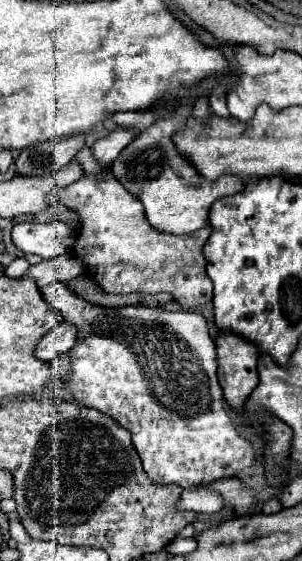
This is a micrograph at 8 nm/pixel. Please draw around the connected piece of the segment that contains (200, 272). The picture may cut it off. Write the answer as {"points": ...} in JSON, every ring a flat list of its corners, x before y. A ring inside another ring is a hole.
{"points":[[106,174,102,180,96,180,94,176,84,176,78,182,70,184,64,190,54,192,52,204,64,204,68,208,78,210,80,216,80,234,74,244,74,254,82,256,82,262,86,268,94,274,98,284,108,294,128,294,128,292,142,292,142,294,158,294,168,292,172,294,182,306,194,308,206,302,212,302,212,280,206,274,206,258,202,254,202,248,212,232,210,226,194,232,194,234,166,234,158,232,150,226,144,206,138,202,134,194,130,194,118,180,114,180,112,174]]}

